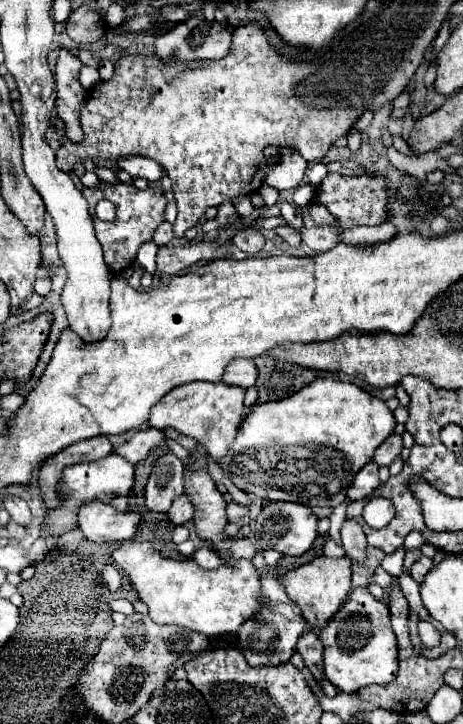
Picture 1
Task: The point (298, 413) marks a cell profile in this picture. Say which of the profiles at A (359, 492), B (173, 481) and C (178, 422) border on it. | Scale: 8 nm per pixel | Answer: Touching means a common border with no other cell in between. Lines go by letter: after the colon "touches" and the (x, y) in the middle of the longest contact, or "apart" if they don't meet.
A: touches (354, 478)
B: apart
C: touches (233, 437)

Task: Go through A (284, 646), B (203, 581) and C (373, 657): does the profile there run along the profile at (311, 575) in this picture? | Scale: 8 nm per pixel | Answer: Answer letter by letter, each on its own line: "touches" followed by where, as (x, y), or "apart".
A: touches (294, 603)
B: apart
C: touches (339, 608)

